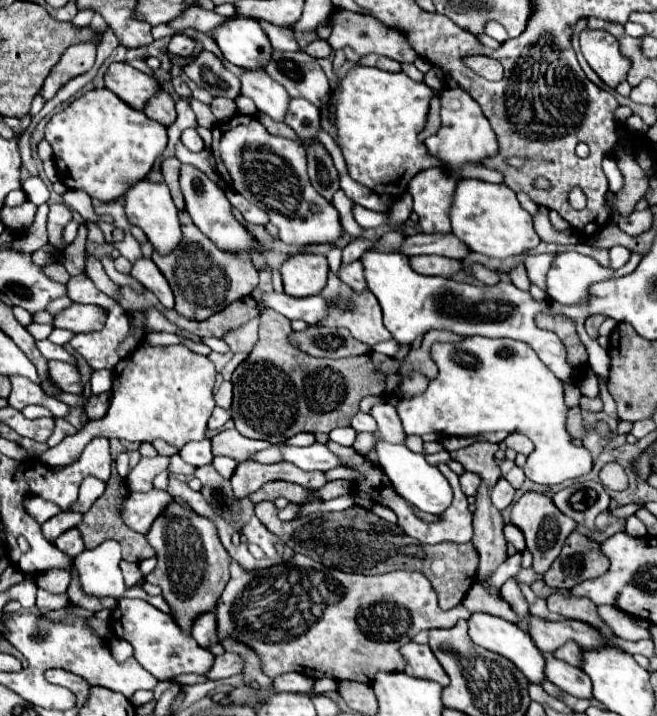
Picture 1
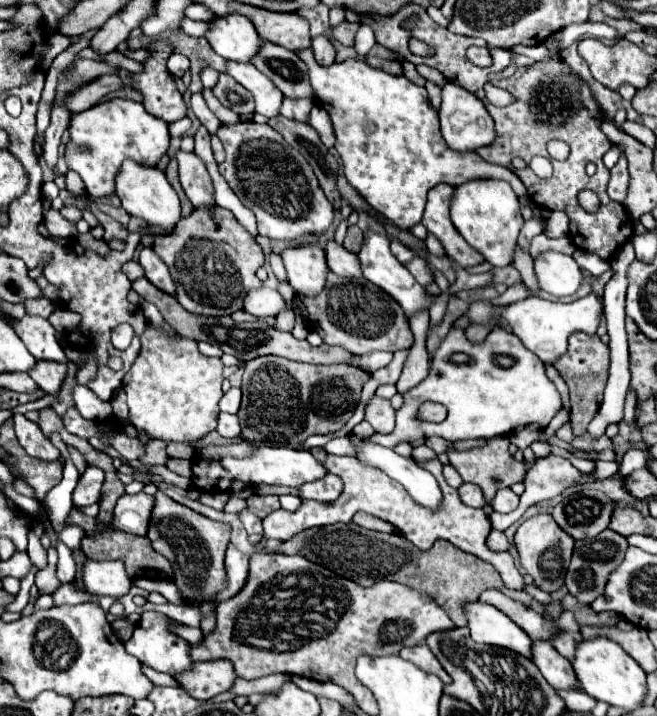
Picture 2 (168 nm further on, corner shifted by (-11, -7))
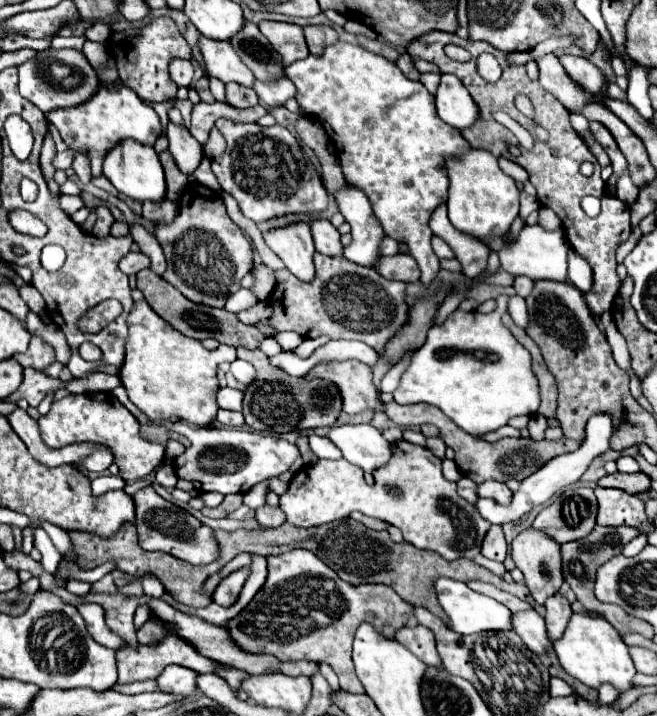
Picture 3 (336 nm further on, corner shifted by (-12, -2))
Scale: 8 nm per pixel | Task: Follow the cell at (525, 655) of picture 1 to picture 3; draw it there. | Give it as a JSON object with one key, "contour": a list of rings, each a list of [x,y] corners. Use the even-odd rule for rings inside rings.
{"contour":[[[440,577],[434,581],[434,591],[438,595],[438,603],[442,611],[448,615],[448,627],[460,635],[472,635],[480,631],[502,631],[510,629],[510,609],[502,603],[496,603],[492,597],[484,597],[476,591],[470,591],[466,583],[452,581],[448,577]]]}

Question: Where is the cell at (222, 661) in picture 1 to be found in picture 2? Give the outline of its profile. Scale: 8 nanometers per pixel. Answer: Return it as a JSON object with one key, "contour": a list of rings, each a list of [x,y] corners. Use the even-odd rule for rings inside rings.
{"contour":[[[207,660],[197,662],[195,672],[183,672],[183,676],[175,676],[185,692],[189,692],[197,700],[209,700],[225,690],[231,690],[237,680],[235,668],[229,660]]]}

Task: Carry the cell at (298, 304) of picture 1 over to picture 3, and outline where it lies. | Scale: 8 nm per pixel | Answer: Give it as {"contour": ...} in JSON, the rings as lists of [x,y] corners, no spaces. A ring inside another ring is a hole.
{"contour":[[[238,289],[236,293],[228,295],[224,309],[230,311],[230,313],[240,313],[242,309],[252,307],[254,303],[258,303],[258,299],[254,297],[254,293],[250,289]]]}

